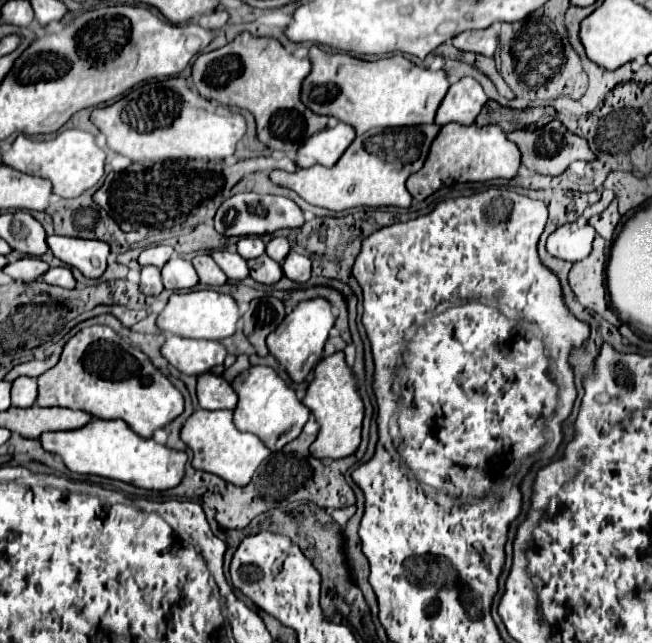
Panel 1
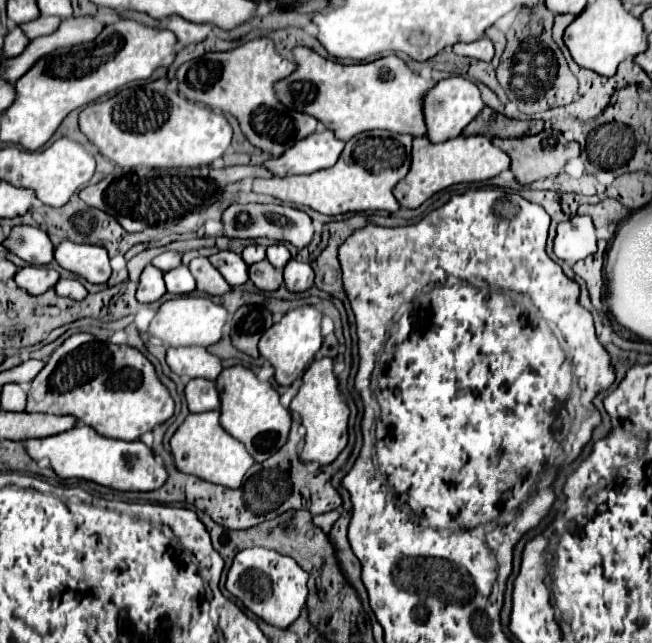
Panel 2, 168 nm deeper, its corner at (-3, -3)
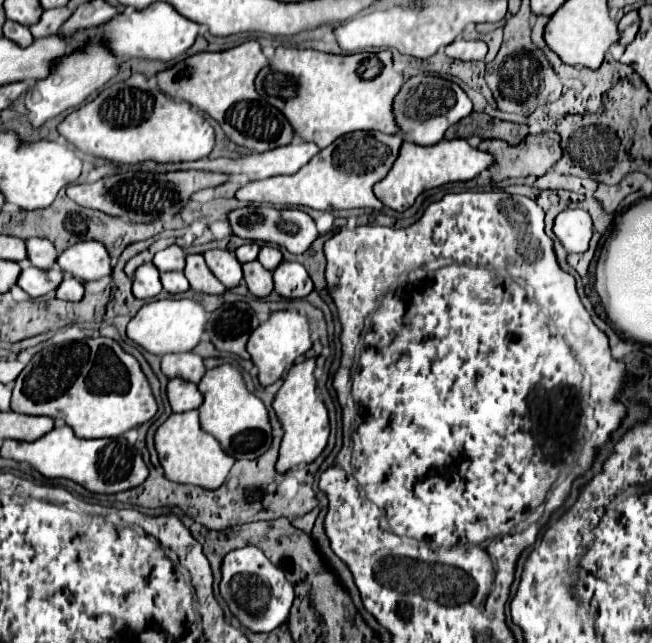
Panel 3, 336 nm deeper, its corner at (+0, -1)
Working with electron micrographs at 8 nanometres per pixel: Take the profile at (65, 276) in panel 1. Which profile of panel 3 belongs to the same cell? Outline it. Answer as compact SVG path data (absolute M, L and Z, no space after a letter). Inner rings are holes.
M65 274L61 286L57 288L57 298L79 302L83 298L83 284L79 280L75 280L71 274Z

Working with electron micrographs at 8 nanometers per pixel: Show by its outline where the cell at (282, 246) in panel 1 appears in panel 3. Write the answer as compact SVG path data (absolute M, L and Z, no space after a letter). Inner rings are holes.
M263 246L261 248L261 252L259 252L259 258L257 258L267 270L275 270L279 264L281 264L281 260L283 260L283 256L281 256L281 252L279 252L279 248L275 248L275 246Z

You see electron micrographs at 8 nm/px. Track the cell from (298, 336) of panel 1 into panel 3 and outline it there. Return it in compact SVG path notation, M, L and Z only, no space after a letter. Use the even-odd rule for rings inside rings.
M287 310L273 312L267 322L263 322L257 330L251 332L247 342L247 352L259 370L257 378L261 386L269 386L275 380L279 380L287 372L287 368L291 368L295 360L303 356L309 348L311 348L309 320L297 312L287 312Z

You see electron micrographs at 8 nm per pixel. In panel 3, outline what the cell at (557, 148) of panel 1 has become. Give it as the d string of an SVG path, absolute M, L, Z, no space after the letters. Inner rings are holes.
M543 132L543 134L535 134L535 136L529 134L517 146L509 146L501 140L481 140L481 144L477 148L493 154L493 158L495 158L495 162L489 166L491 180L503 180L503 178L515 178L515 176L543 176L561 158L557 132Z

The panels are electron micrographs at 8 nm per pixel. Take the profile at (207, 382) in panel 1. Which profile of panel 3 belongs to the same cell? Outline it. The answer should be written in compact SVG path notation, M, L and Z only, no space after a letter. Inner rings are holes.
M169 380L167 384L167 398L173 412L187 412L201 406L201 392L197 390L197 384L189 384L187 380Z

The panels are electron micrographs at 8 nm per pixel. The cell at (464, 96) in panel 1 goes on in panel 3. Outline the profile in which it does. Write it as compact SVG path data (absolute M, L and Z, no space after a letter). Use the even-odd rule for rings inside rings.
M417 74L405 80L393 100L393 116L395 116L397 128L401 130L399 132L401 138L413 144L421 144L421 146L431 146L443 140L445 130L451 124L459 122L461 118L469 116L471 112L473 112L471 100L455 82L429 76L429 74Z

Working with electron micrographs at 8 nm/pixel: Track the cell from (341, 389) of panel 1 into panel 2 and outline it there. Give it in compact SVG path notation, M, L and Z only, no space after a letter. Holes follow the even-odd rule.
M320 358L310 364L310 368L302 376L302 388L294 396L290 410L302 416L302 424L306 428L304 448L300 452L300 460L304 462L320 462L330 464L338 458L338 454L348 446L348 418L350 408L344 402L340 390L338 390L338 378L334 374L334 360L332 358Z

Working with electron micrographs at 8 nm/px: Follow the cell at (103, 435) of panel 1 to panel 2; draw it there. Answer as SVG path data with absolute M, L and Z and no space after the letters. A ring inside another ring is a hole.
M80 424L72 430L66 430L56 436L28 440L26 442L28 454L38 462L42 458L50 460L50 466L60 478L82 478L92 480L96 484L114 488L114 490L140 490L150 492L158 490L168 480L168 470L164 464L158 464L154 452L140 440L126 442L114 440L108 436L98 434L86 424Z

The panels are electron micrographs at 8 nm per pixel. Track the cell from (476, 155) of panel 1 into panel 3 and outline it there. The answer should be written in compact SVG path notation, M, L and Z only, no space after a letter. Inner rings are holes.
M441 140L433 146L403 142L399 158L395 160L391 172L373 186L373 192L387 208L403 212L409 206L413 206L415 198L421 192L449 184L449 182L467 182L475 178L479 172L487 170L489 164L493 164L493 156L469 146L467 140Z

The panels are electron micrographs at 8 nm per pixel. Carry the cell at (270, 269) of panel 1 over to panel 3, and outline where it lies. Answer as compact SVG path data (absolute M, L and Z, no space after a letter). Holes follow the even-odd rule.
M257 260L255 262L247 262L243 266L243 274L245 274L245 282L249 286L249 292L257 298L265 298L273 292L273 278L271 272L265 270Z

